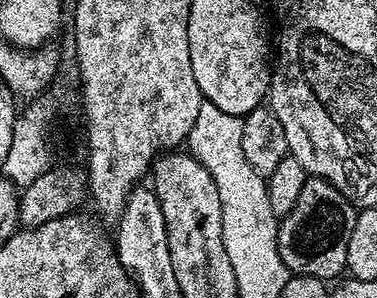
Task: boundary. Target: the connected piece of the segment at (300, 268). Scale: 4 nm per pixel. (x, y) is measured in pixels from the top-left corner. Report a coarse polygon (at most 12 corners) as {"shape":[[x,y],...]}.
{"shape":[[306,178],[277,244],[293,275],[347,271],[358,208]]}

